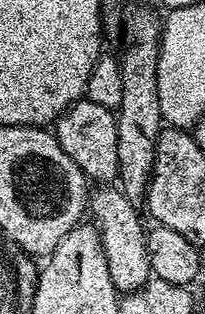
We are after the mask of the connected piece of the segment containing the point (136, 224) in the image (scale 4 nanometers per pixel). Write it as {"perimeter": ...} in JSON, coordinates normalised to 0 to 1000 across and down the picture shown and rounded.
{"perimeter":[[[507,589],[444,611],[439,697],[449,685],[444,707],[488,742],[517,847],[537,857],[537,895],[556,895],[585,933],[673,924],[741,876],[712,793],[712,720],[663,672],[678,669],[561,592]]]}

